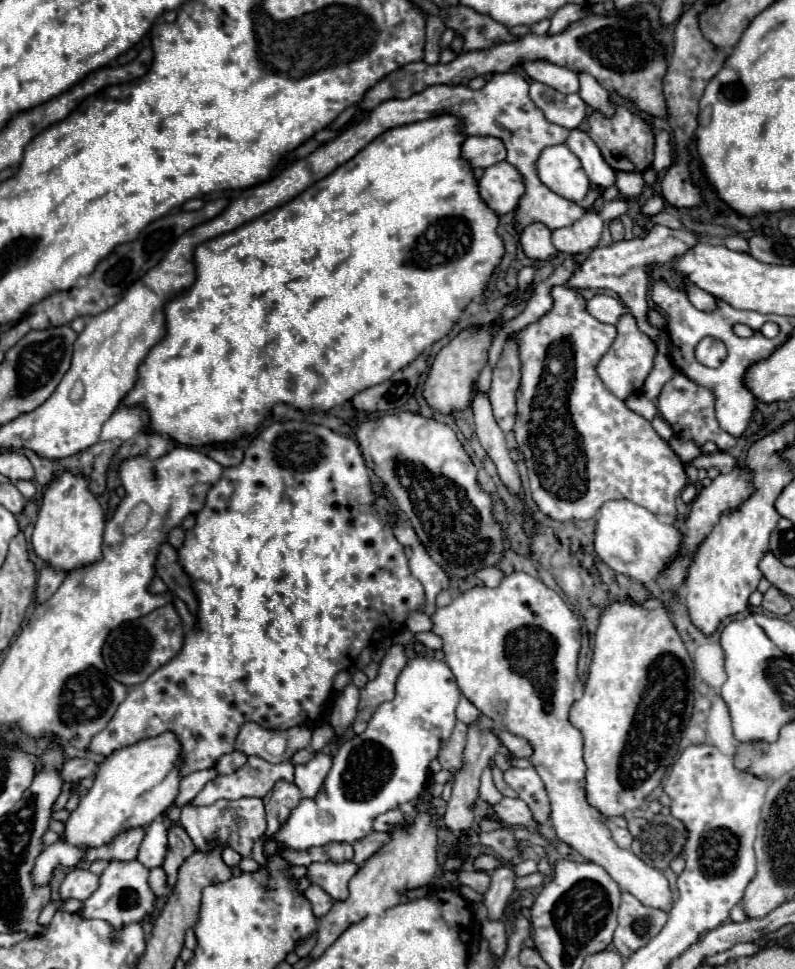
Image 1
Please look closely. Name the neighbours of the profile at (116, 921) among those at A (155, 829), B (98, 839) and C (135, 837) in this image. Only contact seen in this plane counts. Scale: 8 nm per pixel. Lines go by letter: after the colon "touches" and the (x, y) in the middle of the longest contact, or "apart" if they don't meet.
A: touches (142, 864)
B: apart
C: touches (122, 861)

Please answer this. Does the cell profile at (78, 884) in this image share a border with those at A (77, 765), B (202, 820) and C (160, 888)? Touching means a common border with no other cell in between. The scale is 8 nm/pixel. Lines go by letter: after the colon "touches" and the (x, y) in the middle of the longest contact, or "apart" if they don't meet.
A: apart
B: apart
C: apart

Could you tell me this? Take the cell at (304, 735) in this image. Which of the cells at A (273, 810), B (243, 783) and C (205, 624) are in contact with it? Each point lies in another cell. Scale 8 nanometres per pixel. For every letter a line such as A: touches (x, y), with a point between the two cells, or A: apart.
A: apart
B: touches (268, 760)
C: touches (267, 728)

